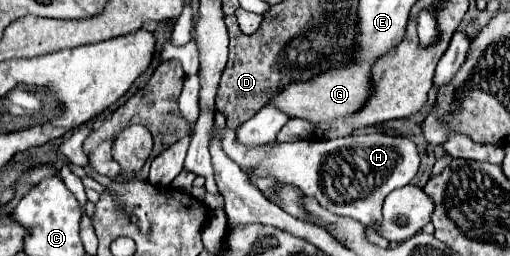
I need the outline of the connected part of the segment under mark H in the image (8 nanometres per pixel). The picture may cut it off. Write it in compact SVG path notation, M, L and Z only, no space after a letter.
M350 134L334 140L298 140L288 144L270 144L270 146L242 146L234 142L236 148L226 152L240 168L256 168L258 176L272 174L284 184L298 186L302 194L316 198L334 214L350 216L360 220L364 226L370 226L382 218L384 198L400 188L410 184L420 168L420 154L412 140L388 134Z

